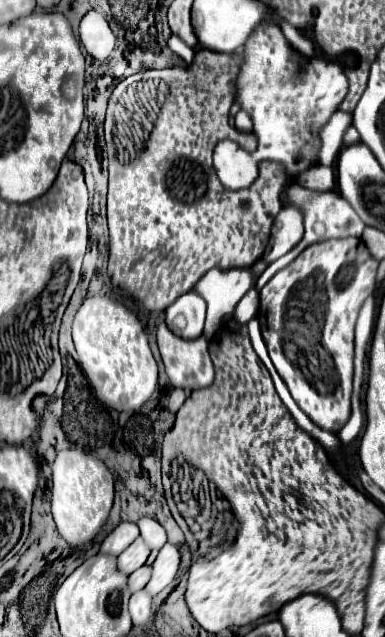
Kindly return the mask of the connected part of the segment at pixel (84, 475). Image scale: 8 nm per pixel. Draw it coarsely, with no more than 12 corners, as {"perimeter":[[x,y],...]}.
{"perimeter":[[82,449],[54,461],[52,515],[68,545],[90,543],[114,477]]}

